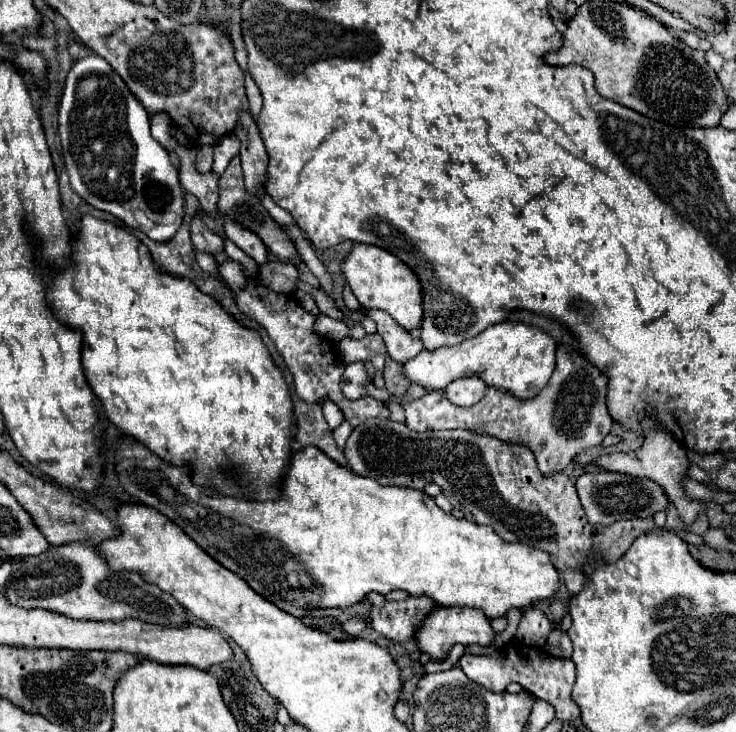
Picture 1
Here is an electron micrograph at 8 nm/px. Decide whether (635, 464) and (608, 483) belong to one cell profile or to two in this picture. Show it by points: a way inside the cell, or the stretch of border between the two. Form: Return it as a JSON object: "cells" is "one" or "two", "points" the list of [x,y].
{"cells":"two","points":[[597,471],[621,473],[632,477],[653,480],[653,482],[662,485],[671,502]]}

